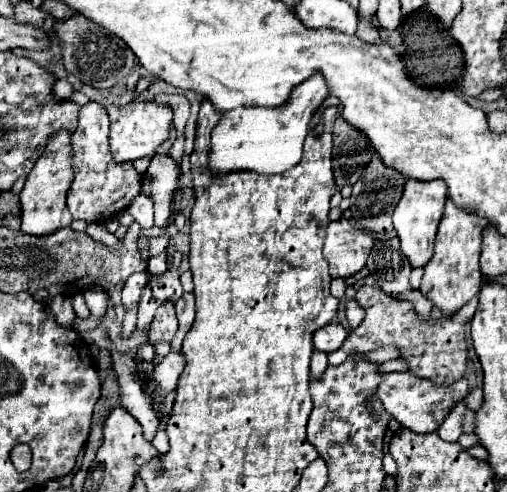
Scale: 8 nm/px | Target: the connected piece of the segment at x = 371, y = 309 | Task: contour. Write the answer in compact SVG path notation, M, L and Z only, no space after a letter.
M362 287L356 291L356 301L366 311L366 317L360 323L360 327L348 335L340 349L327 355L329 365L342 364L352 353L370 353L386 345L398 345L402 349L402 357L410 363L410 373L432 379L438 385L452 385L464 377L466 357L468 357L466 323L473 318L474 311L477 309L478 295L456 315L440 317L440 319L434 317L420 319L410 301L400 301L400 299L396 301L390 295L386 295L382 289Z

